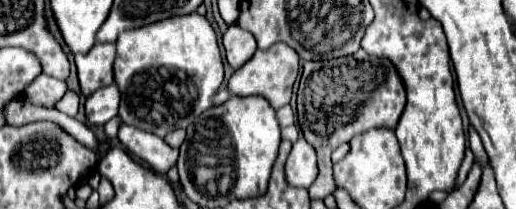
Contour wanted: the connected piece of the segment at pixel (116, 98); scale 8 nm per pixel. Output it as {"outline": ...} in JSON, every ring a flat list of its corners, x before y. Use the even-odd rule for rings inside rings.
{"outline":[[112,83,108,87,98,89,86,99,86,117,92,125,104,125,112,117,118,115,118,103,120,103,120,91,118,85]]}

